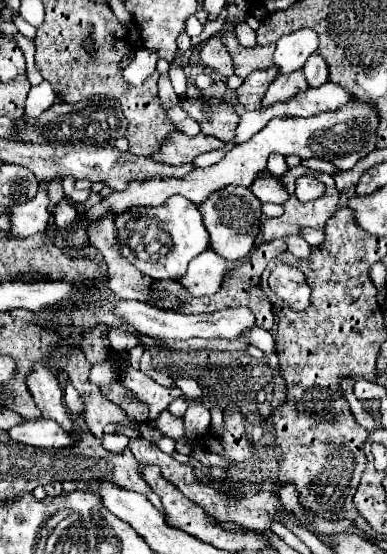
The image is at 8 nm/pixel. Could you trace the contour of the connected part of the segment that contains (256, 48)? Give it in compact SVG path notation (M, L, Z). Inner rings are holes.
M235 31L227 33L227 37L223 37L223 43L229 51L229 55L233 57L233 65L235 65L235 75L239 77L247 77L249 73L257 71L257 69L269 69L273 67L273 51L275 45L253 45L253 47L245 47L239 43Z

